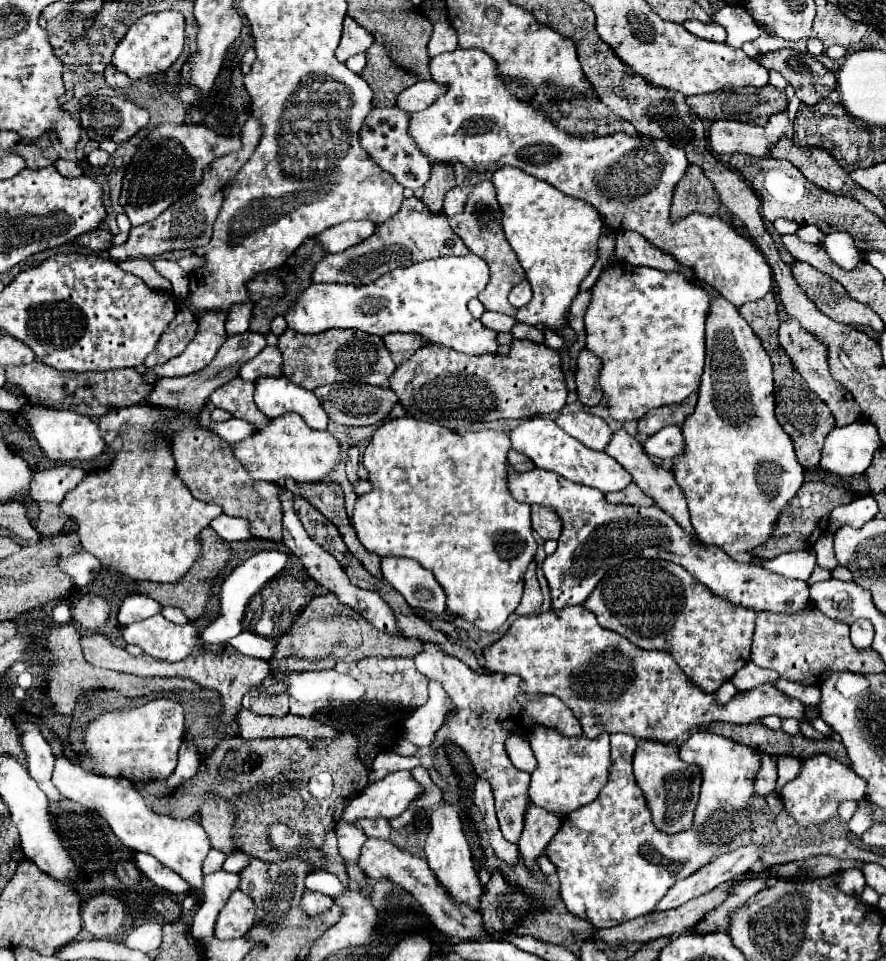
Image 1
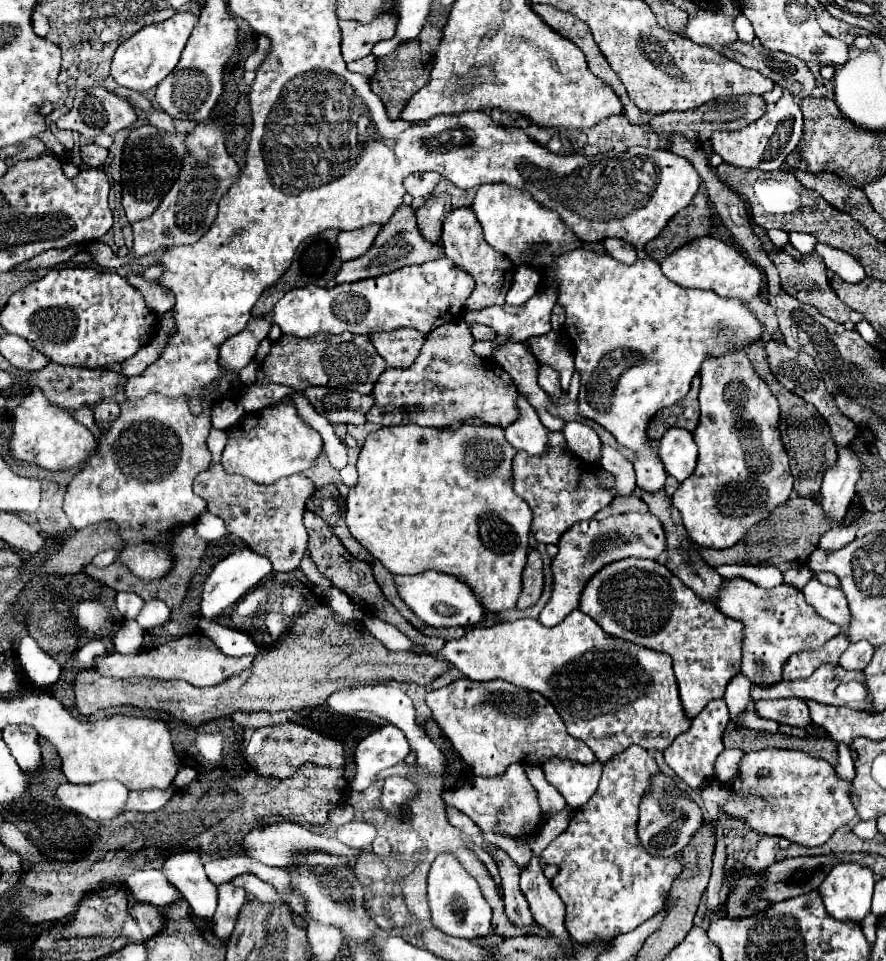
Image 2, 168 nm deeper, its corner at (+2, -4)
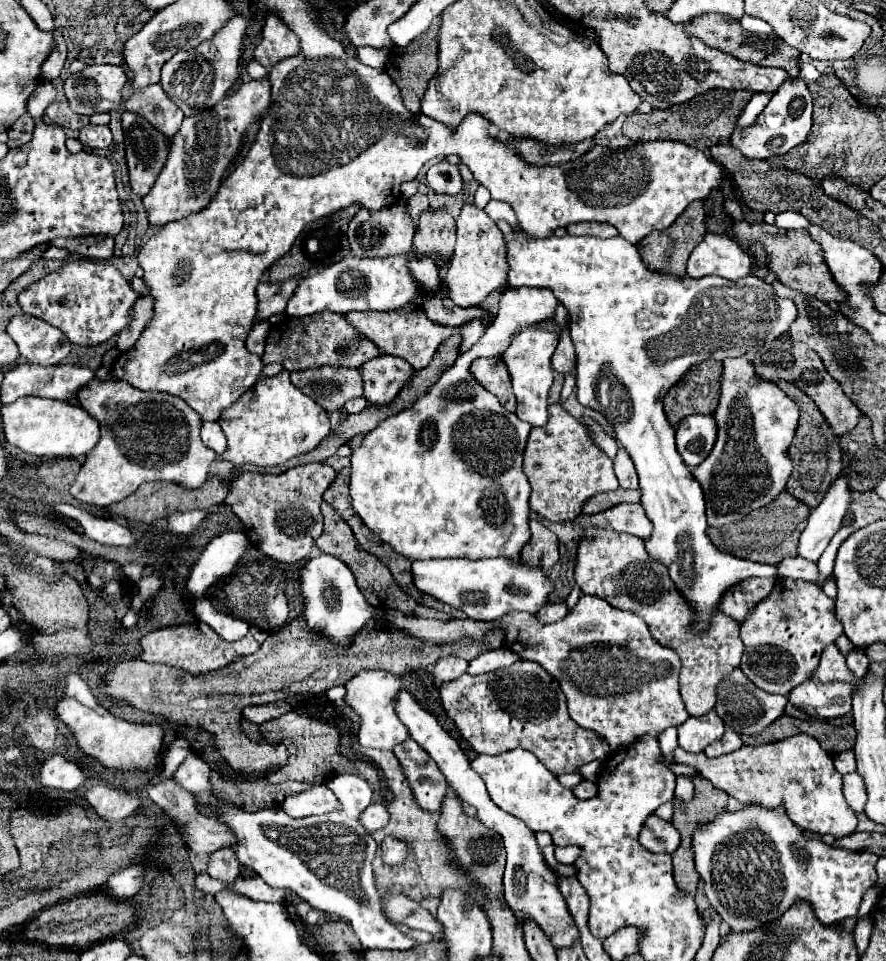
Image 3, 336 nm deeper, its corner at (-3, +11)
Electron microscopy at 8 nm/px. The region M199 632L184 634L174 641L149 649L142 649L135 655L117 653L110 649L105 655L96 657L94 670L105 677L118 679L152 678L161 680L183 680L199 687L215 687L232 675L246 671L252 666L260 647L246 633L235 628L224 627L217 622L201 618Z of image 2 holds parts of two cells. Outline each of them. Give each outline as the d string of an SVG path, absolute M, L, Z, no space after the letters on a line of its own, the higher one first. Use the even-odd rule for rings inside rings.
M201 618L199 624L201 634L215 643L215 646L229 657L242 657L247 654L257 654L260 647L254 643L246 633L235 628L224 627L217 622L210 622Z
M201 632L184 634L174 641L168 641L164 645L158 645L149 649L142 649L135 655L117 653L110 649L105 655L96 657L94 670L105 677L118 679L152 678L161 680L183 680L190 685L199 687L215 687L220 685L232 675L246 671L252 666L255 656L247 654L236 658L225 655L212 640Z

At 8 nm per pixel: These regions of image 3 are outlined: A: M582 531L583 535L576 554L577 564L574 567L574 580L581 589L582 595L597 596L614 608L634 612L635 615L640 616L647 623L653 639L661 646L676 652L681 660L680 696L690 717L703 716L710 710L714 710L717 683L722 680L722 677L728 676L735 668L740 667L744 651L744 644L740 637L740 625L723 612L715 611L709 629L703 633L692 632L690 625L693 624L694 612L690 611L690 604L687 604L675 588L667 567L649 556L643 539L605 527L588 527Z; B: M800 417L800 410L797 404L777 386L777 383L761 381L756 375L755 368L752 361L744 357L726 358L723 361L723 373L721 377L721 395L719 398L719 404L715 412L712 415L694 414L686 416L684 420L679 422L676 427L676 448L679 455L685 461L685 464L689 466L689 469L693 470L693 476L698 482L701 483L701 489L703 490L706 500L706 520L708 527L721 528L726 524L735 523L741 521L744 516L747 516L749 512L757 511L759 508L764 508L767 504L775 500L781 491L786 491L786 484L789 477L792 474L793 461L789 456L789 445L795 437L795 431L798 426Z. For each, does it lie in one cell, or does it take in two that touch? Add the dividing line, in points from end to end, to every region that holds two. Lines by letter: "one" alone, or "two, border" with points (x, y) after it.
A: one
B: two, border (712, 414), (717, 429), (716, 440), (704, 460), (692, 469)

